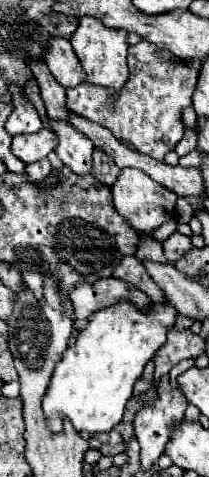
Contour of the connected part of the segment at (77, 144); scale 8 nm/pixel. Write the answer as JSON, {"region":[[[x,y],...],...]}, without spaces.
{"region":[[[52,121],[52,129],[58,135],[56,153],[62,159],[62,163],[78,175],[92,173],[92,149],[94,149],[92,141],[72,125],[62,121]]]}

